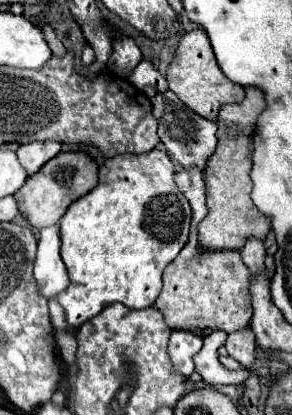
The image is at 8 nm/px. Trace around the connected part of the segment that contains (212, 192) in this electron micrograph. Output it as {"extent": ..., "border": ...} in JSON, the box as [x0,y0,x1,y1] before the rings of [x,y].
{"extent":[198,88,272,250],"border":[[[246,88],[246,98],[240,104],[224,104],[218,114],[218,146],[208,160],[204,182],[206,182],[206,202],[208,216],[198,226],[198,240],[204,250],[240,250],[250,236],[260,240],[272,228],[268,216],[260,216],[252,204],[252,136],[256,130],[256,120],[266,108],[264,92],[260,88]]]}

